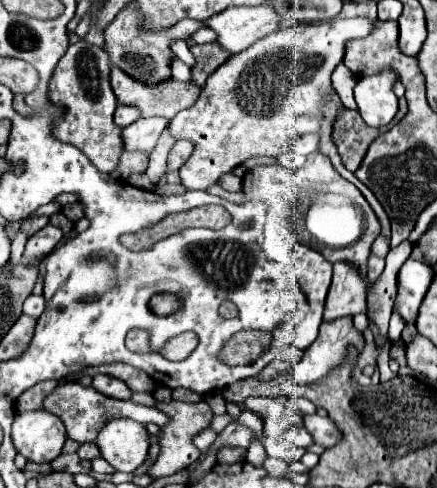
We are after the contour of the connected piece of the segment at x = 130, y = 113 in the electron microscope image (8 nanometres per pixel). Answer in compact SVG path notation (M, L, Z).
M117 105L113 119L115 119L115 125L127 127L127 125L131 125L133 121L139 119L139 111L135 111L135 107L123 107L123 105Z

